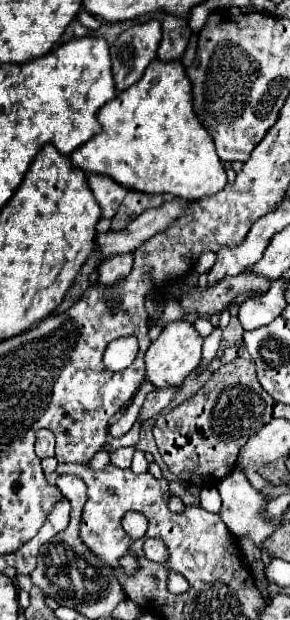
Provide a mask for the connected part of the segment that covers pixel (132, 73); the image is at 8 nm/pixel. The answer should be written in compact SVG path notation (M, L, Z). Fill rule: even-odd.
M150 19L146 23L132 25L112 45L112 73L116 89L128 89L142 75L148 63L156 57L158 41L162 39L160 21Z

